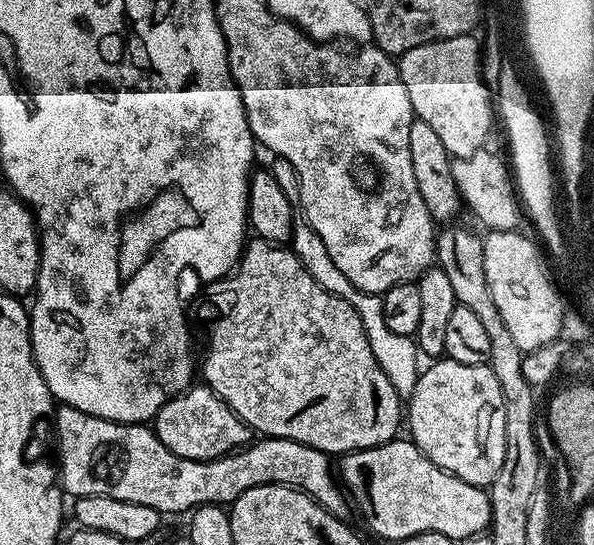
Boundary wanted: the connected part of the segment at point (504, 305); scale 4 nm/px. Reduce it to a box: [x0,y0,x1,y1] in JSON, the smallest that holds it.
[483,230,566,353]

